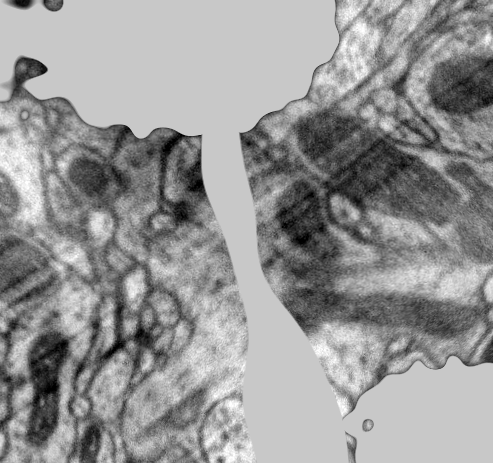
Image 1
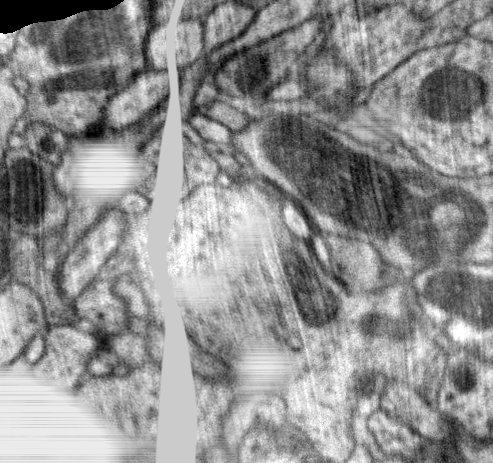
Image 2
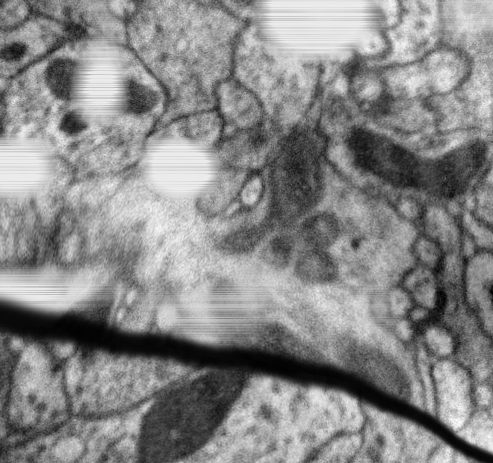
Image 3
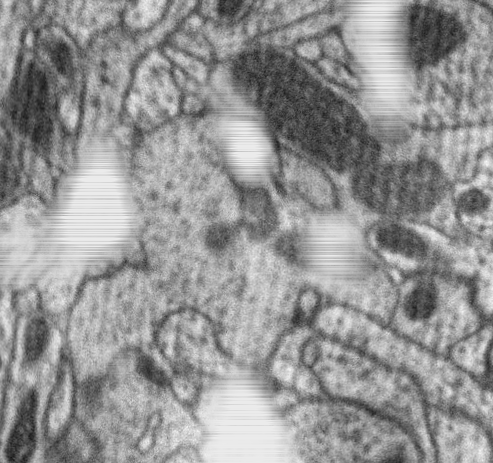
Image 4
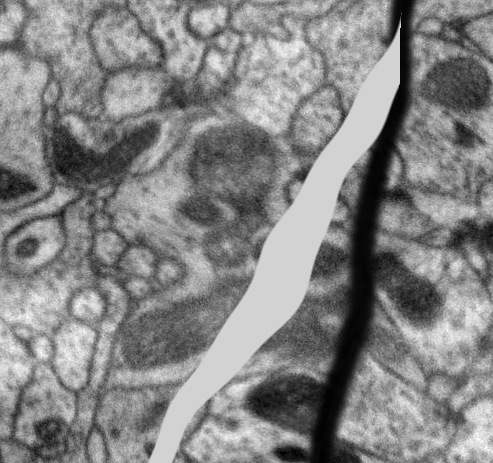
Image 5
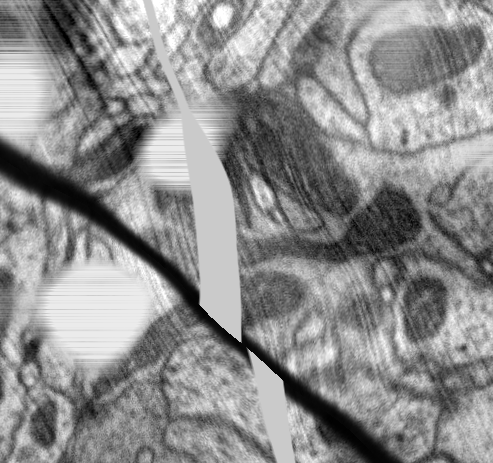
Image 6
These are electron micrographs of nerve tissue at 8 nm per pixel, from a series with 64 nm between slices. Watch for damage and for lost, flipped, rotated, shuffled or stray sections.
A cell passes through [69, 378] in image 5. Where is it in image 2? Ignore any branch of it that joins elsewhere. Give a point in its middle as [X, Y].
[57, 373]

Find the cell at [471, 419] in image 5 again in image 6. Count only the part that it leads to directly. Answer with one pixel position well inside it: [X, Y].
[477, 424]

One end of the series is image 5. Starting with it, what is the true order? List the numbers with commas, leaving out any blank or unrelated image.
5, 3, 6, 1, 4, 2

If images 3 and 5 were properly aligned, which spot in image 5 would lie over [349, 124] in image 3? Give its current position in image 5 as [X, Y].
[184, 107]

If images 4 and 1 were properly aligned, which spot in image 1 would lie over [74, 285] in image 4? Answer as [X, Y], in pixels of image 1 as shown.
[120, 389]

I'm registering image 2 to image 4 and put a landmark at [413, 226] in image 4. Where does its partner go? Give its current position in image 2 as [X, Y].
[461, 273]

